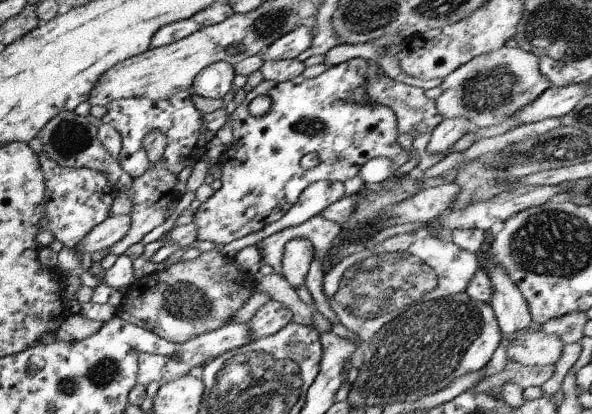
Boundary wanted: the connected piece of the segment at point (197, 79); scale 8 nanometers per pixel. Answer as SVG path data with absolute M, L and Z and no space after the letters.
M225 60L208 65L197 72L192 81L192 89L198 96L209 99L224 99L231 94L234 69Z

